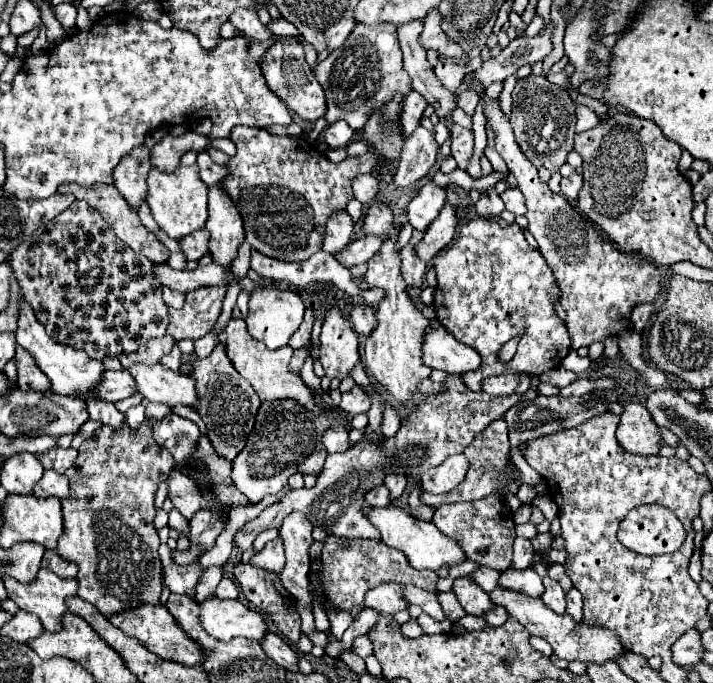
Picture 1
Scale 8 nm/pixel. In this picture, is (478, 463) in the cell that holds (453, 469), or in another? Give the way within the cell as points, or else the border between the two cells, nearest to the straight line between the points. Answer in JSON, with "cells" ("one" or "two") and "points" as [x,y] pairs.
{"cells":"two","points":[[422,490],[430,494],[445,494],[455,489],[465,479],[465,475],[469,470],[469,460],[463,454]]}

